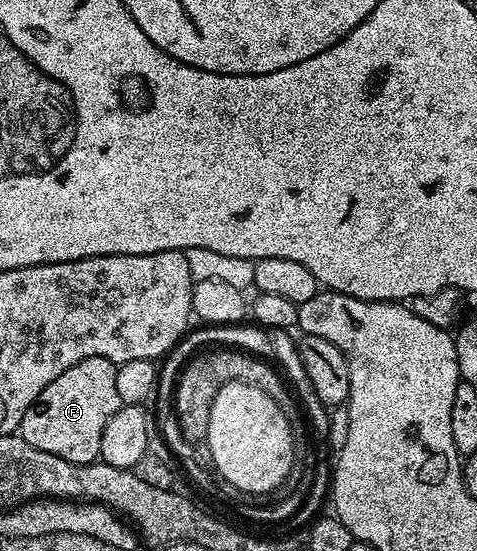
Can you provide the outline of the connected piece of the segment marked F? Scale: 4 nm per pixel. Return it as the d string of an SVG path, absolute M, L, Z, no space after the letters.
M94 356L77 362L77 366L69 366L65 374L57 374L57 378L41 390L37 402L25 410L18 435L29 442L29 446L37 446L37 450L45 450L45 454L57 454L57 458L65 458L65 462L96 463L105 422L109 422L109 418L123 407L117 394L116 367L109 358Z

